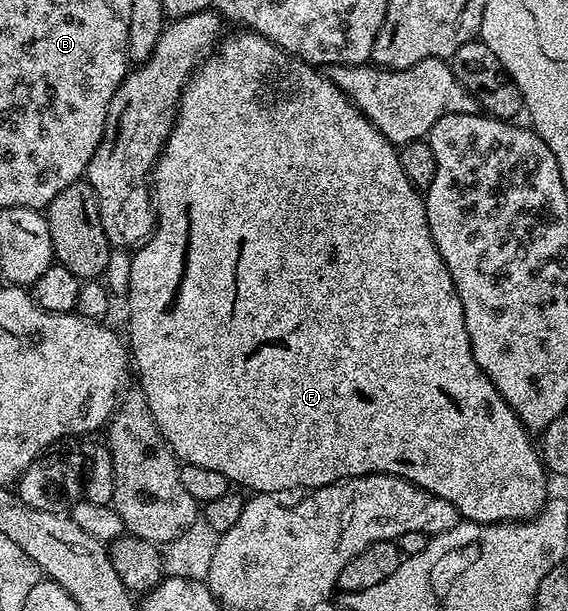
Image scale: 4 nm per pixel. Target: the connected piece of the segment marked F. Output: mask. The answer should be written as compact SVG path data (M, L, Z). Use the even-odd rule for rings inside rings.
M242 32L235 33L232 37L230 35L224 36L218 42L217 51L212 52L211 56L206 58L187 80L187 86L183 89L179 100L179 113L175 116L175 126L171 128L171 134L167 137L167 142L164 143L153 170L153 208L157 218L155 231L130 254L130 257L132 256L131 266L127 269L127 317L131 320L129 357L133 362L134 372L135 369L139 372L139 385L143 388L141 396L146 401L157 427L163 432L163 437L182 464L210 467L212 471L221 471L221 475L225 475L225 479L232 486L243 491L250 491L252 494L277 493L283 495L286 494L286 489L310 491L343 481L346 477L388 473L394 477L403 477L417 487L453 503L460 518L475 521L479 525L496 525L498 521L531 520L547 504L549 496L549 490L547 490L548 470L544 466L536 442L535 445L531 442L532 434L520 423L519 417L511 410L507 400L495 390L493 383L483 374L473 355L471 340L465 327L461 299L457 295L453 279L441 259L441 251L437 251L437 243L433 243L433 235L429 231L427 203L424 194L416 189L413 183L409 183L409 175L405 175L405 171L401 167L399 149L392 145L389 139L385 139L385 135L381 135L381 131L335 86L334 80L328 74L327 77L323 74L326 72L320 71L316 66L302 61L291 53L286 53L284 49L277 47L259 33Z

